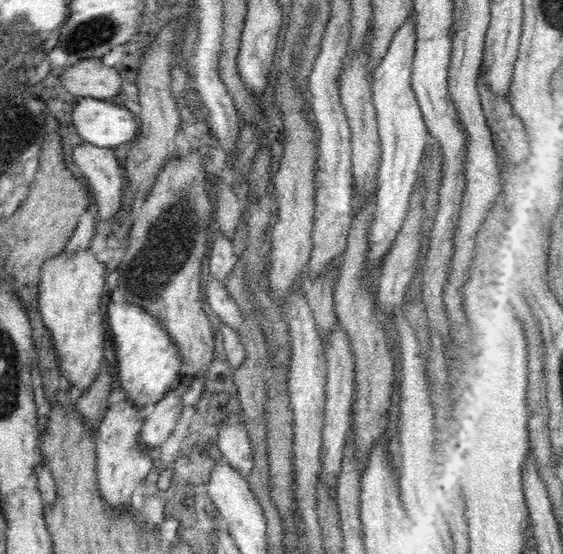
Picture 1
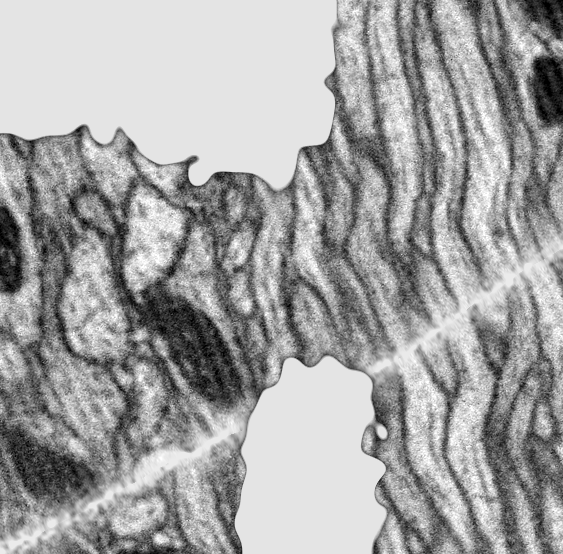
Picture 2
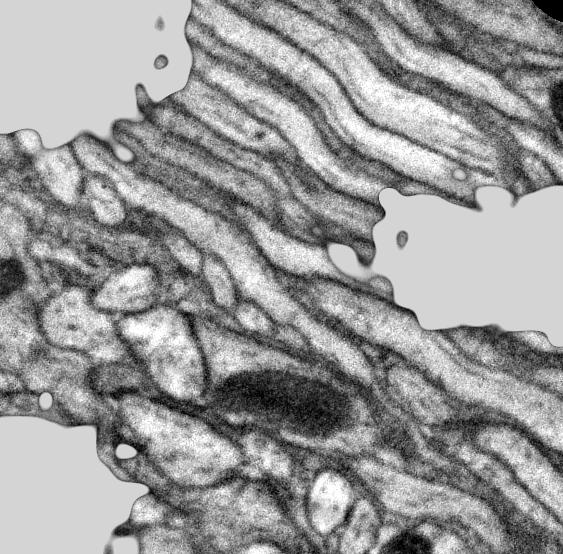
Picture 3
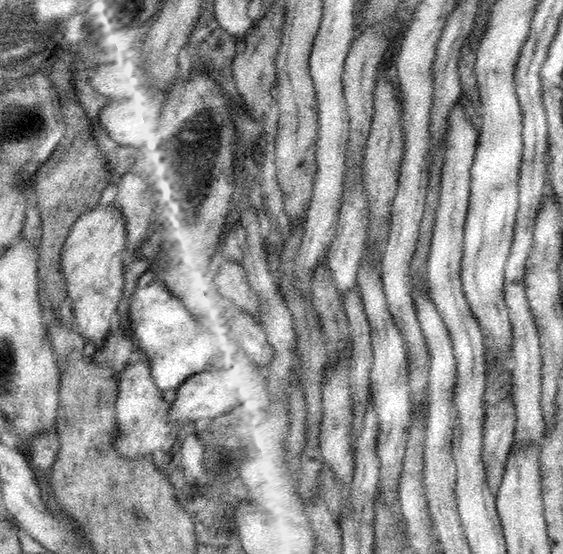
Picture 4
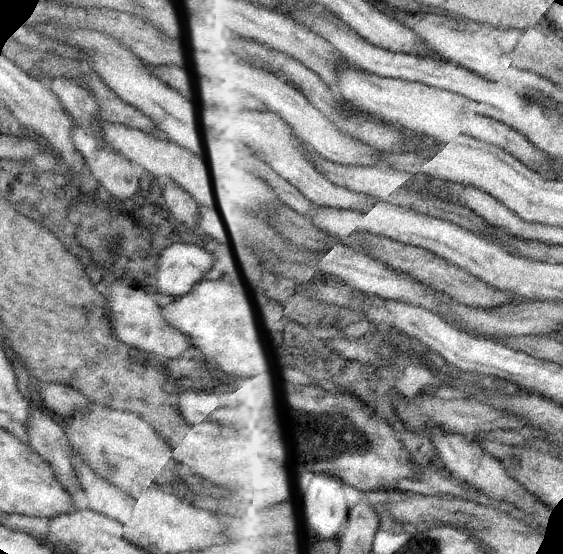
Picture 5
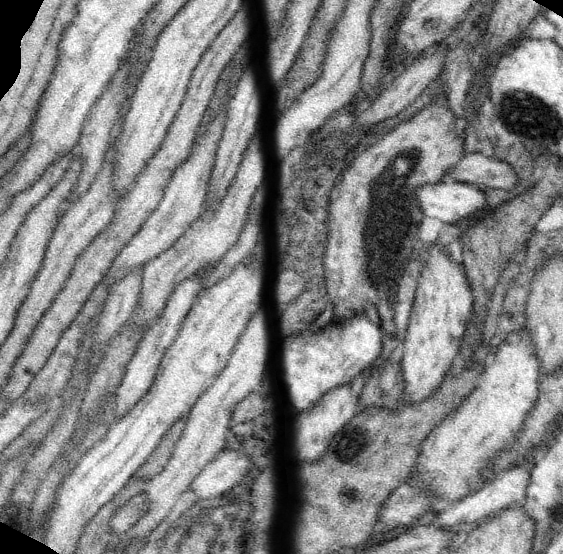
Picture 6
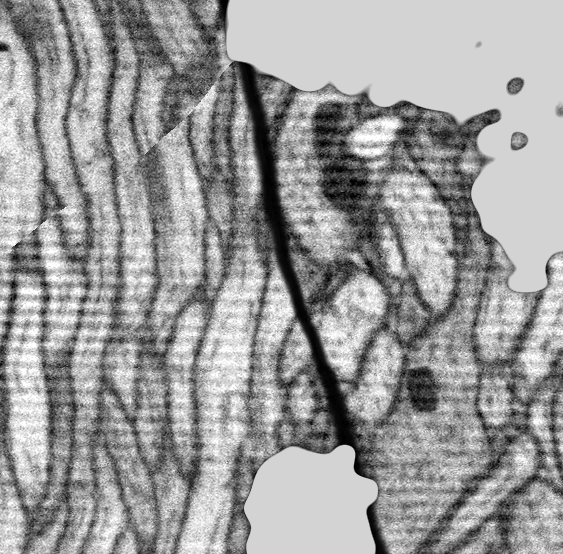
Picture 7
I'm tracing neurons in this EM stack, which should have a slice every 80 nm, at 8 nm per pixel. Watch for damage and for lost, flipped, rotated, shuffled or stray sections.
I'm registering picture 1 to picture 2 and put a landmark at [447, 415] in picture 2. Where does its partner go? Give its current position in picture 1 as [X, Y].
[421, 118]

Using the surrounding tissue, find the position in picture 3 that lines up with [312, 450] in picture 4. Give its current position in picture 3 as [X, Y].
[147, 152]

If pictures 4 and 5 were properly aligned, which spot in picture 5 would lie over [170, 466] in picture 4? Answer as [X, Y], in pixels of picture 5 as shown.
[93, 271]

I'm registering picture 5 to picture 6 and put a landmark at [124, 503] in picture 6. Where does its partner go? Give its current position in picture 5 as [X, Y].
[79, 82]

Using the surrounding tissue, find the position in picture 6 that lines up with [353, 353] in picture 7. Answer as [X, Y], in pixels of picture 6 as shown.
[313, 379]

